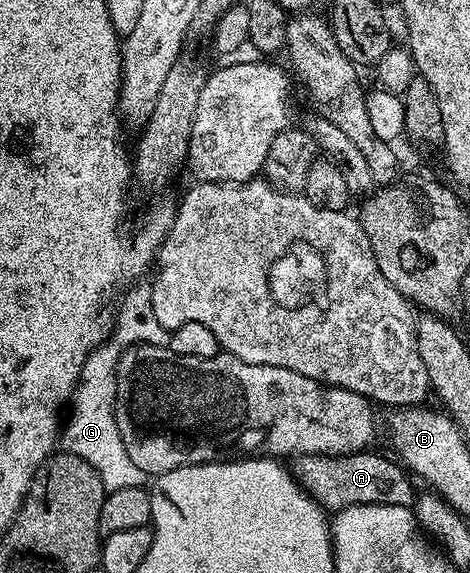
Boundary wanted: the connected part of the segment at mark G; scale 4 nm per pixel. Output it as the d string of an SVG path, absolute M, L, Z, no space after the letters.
M142 279L132 286L125 306L115 313L115 328L104 345L99 345L89 353L81 372L81 379L73 390L71 404L63 421L59 434L60 444L64 452L79 455L99 475L106 490L112 491L123 487L142 487L146 484L147 474L135 467L131 455L127 455L127 447L123 443L123 435L119 435L117 426L117 368L125 352L133 345L168 345L170 330L155 319L155 307L151 307L152 284Z

